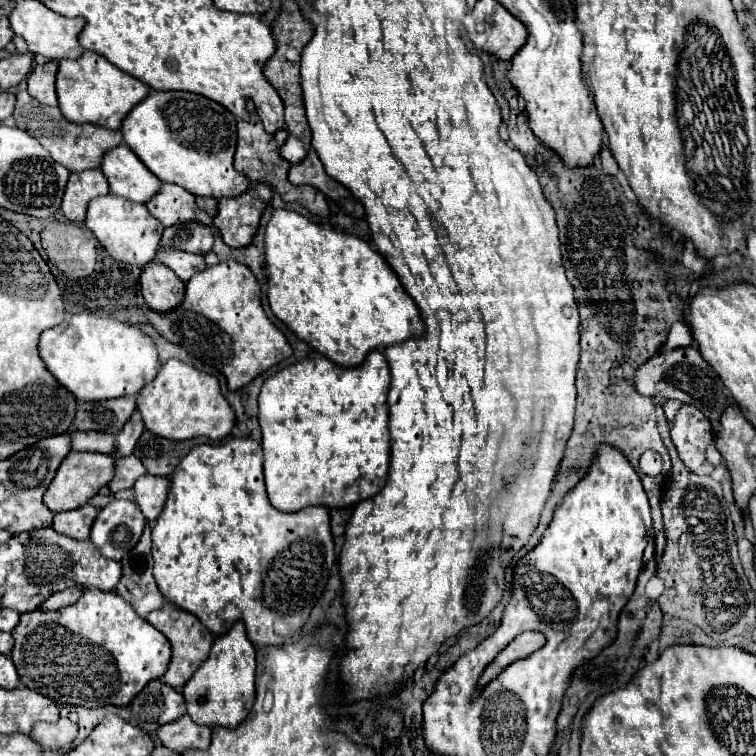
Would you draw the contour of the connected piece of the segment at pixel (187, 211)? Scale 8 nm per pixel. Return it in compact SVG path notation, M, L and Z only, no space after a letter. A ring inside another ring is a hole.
M163 183L159 193L151 197L149 203L145 205L149 213L155 219L159 219L165 227L185 223L185 221L199 221L207 225L213 223L211 217L195 205L195 197L187 189L173 183Z

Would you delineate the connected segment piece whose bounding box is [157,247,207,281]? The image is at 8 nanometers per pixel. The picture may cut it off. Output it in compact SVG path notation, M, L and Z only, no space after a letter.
M159 247L157 251L157 259L171 267L183 281L189 281L193 273L205 269L205 261L203 261L203 255L193 255L193 253L185 253L185 251L165 251L165 247Z

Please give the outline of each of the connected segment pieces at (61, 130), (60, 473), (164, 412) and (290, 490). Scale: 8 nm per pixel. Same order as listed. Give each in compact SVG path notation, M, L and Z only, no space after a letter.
M27 91L17 93L17 103L15 103L13 117L15 117L19 129L29 131L29 135L33 135L51 153L51 157L57 163L63 163L63 167L67 167L71 173L99 167L103 153L123 141L121 131L109 131L109 129L99 127L99 125L69 123L61 115L59 107L45 107L39 101L35 101Z
M71 451L67 455L67 459L61 463L61 467L57 469L57 475L53 477L53 483L51 487L45 491L45 505L53 511L53 513L59 513L59 511L69 511L69 509L77 509L81 505L87 503L87 499L91 499L99 487L107 485L113 475L115 475L115 459L111 455L105 455L105 453L77 453L77 451Z
M169 359L165 365L161 365L157 377L139 391L137 409L151 433L171 441L183 441L191 437L209 437L211 441L219 441L227 437L235 425L235 413L221 395L217 377L179 359Z
M371 351L365 361L357 367L341 367L333 361L329 361L327 357L319 357L319 359L305 359L299 361L295 365L289 365L285 369L281 369L279 373L271 375L259 393L259 425L261 425L261 433L263 433L263 475L265 475L265 485L267 485L267 495L269 501L275 509L279 511L299 511L303 507L309 505L323 505L323 507L349 507L355 505L363 499L373 497L375 493L379 493L387 481L387 469L389 469L389 409L387 409L387 391L389 391L389 383L391 383L391 375L389 375L389 365L383 357L381 351Z

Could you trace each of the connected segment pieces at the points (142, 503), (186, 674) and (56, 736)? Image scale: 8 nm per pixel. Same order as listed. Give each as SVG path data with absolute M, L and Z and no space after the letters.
M143 475L135 483L135 495L137 495L137 505L143 511L143 515L153 523L167 499L169 491L169 479L167 477L155 477L155 475Z
M165 603L161 609L151 611L147 615L147 621L169 639L171 649L173 649L173 657L171 657L167 673L163 675L163 681L175 689L181 689L187 683L187 679L197 671L197 667L207 659L211 643L215 637L213 637L213 633L209 633L209 629L193 613L183 611L183 609L175 607L173 603Z
M59 719L57 723L35 723L31 737L43 749L61 749L73 743L77 737L77 725L69 719Z

